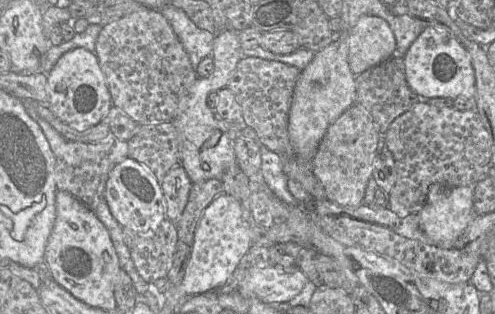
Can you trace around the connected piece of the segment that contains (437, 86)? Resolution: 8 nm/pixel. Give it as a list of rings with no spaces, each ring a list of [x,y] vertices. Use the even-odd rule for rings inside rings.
[[[425,27],[404,56],[406,80],[420,99],[446,97],[475,98],[476,78],[467,49],[444,29]]]

